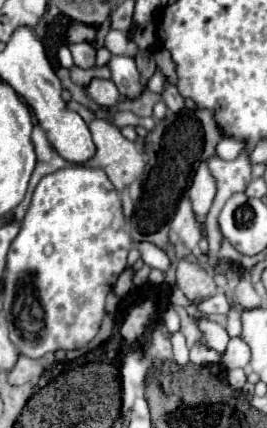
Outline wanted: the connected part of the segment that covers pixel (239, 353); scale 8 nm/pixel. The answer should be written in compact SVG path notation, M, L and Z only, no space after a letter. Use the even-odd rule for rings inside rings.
M231 337L225 349L225 357L223 357L223 365L227 369L235 369L235 367L247 367L249 365L249 345L241 339L241 337Z

